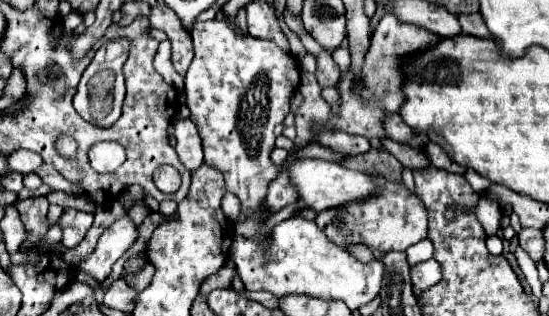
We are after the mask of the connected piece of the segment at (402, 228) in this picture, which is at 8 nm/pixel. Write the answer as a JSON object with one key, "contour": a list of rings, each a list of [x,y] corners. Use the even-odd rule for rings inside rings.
{"contour":[[[373,177],[383,183],[383,195],[371,199],[371,203],[353,203],[351,207],[321,211],[315,219],[319,229],[327,233],[333,243],[347,247],[351,243],[363,243],[379,251],[405,251],[409,245],[427,237],[427,211],[415,193],[409,193],[403,183],[389,183],[383,177]]]}

